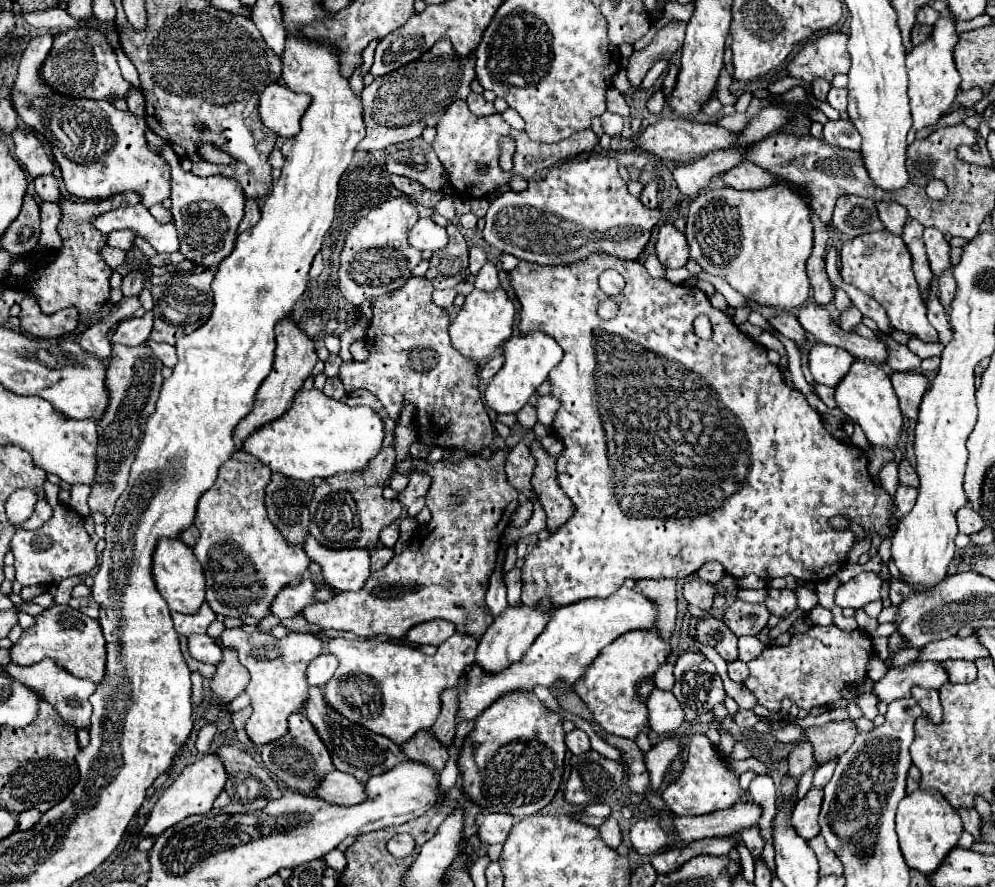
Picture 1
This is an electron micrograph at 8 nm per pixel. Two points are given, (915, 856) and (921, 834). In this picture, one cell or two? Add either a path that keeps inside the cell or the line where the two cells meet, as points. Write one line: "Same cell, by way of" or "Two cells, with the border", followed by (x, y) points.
Same cell, by way of (920, 846)

